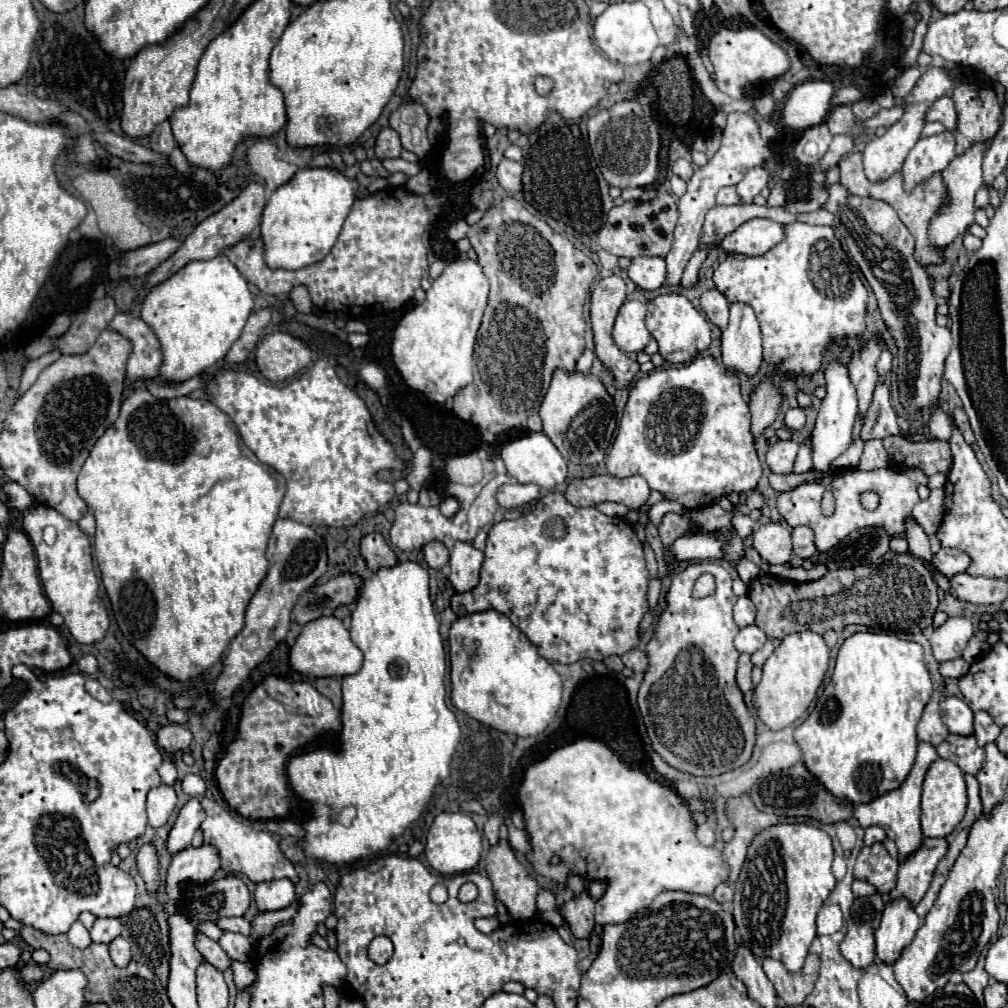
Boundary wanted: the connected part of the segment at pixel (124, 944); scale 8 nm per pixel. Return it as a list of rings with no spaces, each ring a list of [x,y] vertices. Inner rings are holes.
[[[116,937],[112,943],[110,943],[110,957],[112,961],[118,965],[118,967],[124,967],[128,961],[130,961],[130,945],[128,941],[124,941],[122,937]]]

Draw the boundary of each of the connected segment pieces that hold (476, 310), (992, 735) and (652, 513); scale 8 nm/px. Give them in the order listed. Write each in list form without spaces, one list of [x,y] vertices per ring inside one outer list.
[[[458,259],[432,281],[426,301],[402,317],[392,337],[392,361],[410,389],[444,405],[472,383],[472,353],[488,289],[490,287],[482,275],[482,267],[478,267],[478,261]]]
[[[986,711],[974,713],[974,737],[980,747],[984,747],[990,741],[996,741],[1000,735],[1000,727],[992,721],[992,717]]]
[[[658,501],[658,503],[654,503],[650,509],[648,509],[648,521],[652,523],[652,525],[660,525],[660,521],[662,521],[662,517],[666,515],[666,513],[678,513],[678,515],[686,515],[688,511],[686,511],[686,507],[682,507],[680,503],[676,503],[676,501]]]

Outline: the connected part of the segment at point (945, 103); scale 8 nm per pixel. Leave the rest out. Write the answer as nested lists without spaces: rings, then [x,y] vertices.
[[[942,97],[934,103],[934,107],[930,107],[928,115],[926,115],[926,121],[940,121],[944,123],[944,127],[948,131],[956,131],[956,121],[958,121],[958,113],[956,113],[956,107],[954,107],[954,101],[952,97]]]

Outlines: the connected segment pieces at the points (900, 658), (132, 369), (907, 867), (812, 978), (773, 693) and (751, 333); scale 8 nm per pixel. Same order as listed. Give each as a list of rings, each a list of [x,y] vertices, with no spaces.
[[[862,631],[862,633],[854,633],[850,635],[838,649],[838,657],[836,657],[836,667],[834,673],[830,677],[830,683],[824,687],[824,693],[820,695],[814,711],[808,715],[808,719],[796,727],[794,731],[794,739],[802,749],[804,755],[804,763],[806,767],[810,767],[810,771],[814,771],[814,775],[818,775],[818,779],[822,779],[824,787],[828,791],[834,791],[834,795],[838,795],[838,799],[850,799],[854,805],[858,803],[866,803],[870,799],[876,799],[878,795],[884,795],[886,791],[892,791],[894,787],[898,787],[898,783],[902,783],[902,779],[906,779],[906,775],[910,773],[910,767],[914,765],[916,759],[916,747],[918,747],[918,739],[916,739],[916,725],[922,717],[922,711],[932,695],[932,681],[930,681],[930,673],[926,669],[926,661],[924,661],[924,649],[920,643],[916,641],[906,641],[900,639],[896,635],[890,633],[874,633],[874,631]]]
[[[116,313],[108,327],[132,343],[132,351],[126,361],[126,387],[142,379],[154,379],[158,375],[162,355],[158,339],[150,327],[146,327],[140,317],[132,317],[128,313]]]
[[[924,837],[920,849],[908,855],[904,861],[900,861],[898,883],[896,883],[896,889],[890,893],[890,897],[894,899],[894,895],[906,895],[906,899],[910,899],[916,905],[928,891],[932,873],[938,861],[946,855],[946,851],[948,851],[946,839]]]
[[[808,953],[804,967],[796,973],[788,971],[782,961],[772,957],[764,957],[762,967],[768,979],[774,983],[780,1001],[790,1007],[790,1005],[800,1005],[806,999],[806,995],[814,989],[820,969],[820,957],[816,953]]]
[[[798,631],[786,635],[774,649],[774,653],[766,659],[762,667],[762,679],[754,687],[752,701],[760,721],[772,731],[780,731],[800,719],[816,697],[818,687],[822,685],[824,673],[828,669],[828,659],[830,649],[824,643],[822,635],[814,631]]]
[[[746,303],[730,305],[730,321],[722,331],[722,361],[738,373],[754,375],[762,363],[762,339],[756,315]]]

